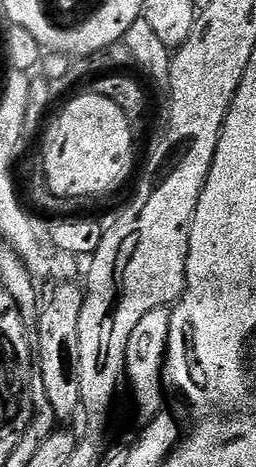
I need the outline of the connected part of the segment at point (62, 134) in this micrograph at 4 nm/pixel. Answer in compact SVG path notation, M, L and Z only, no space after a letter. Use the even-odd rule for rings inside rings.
M95 91L74 98L68 110L57 115L44 137L42 177L48 192L75 199L100 197L122 188L132 173L132 129L133 122L110 99Z

